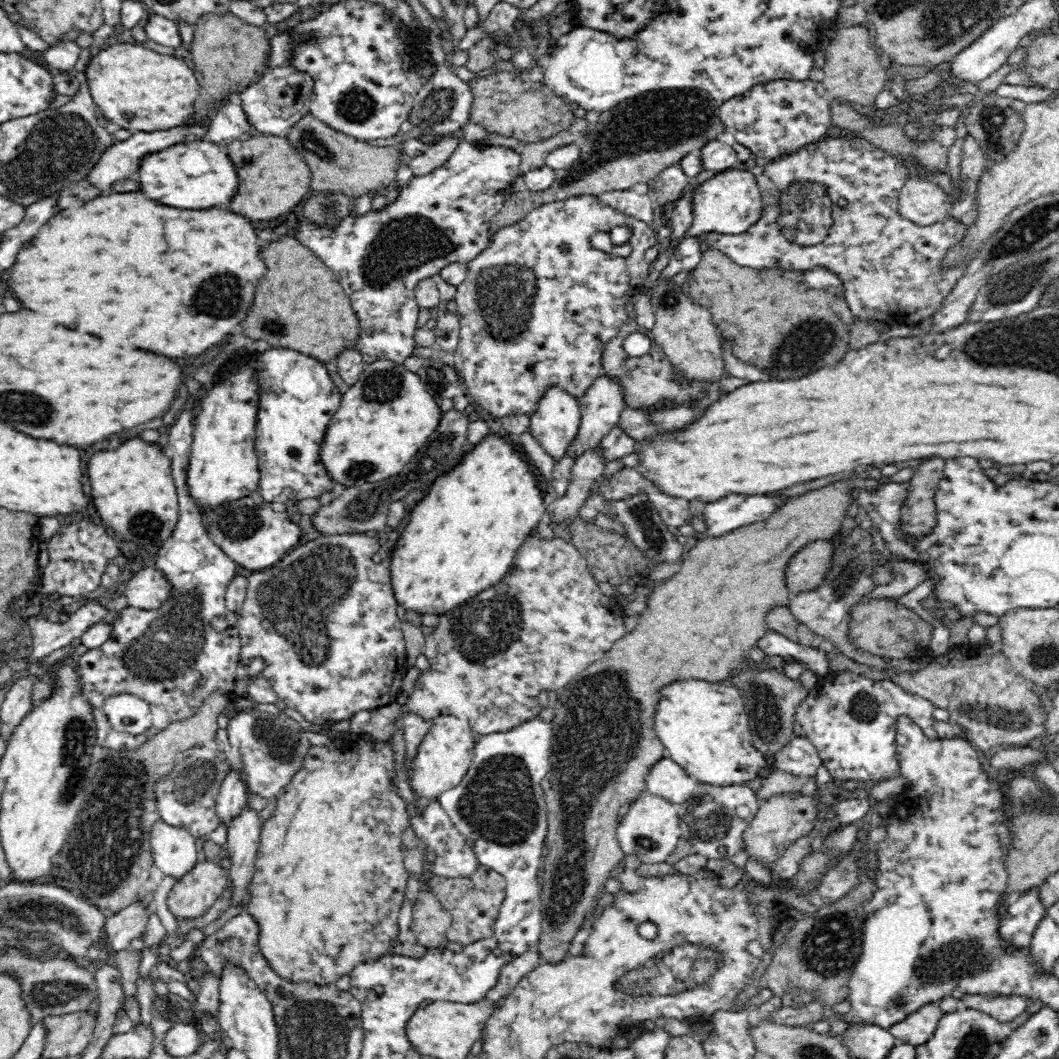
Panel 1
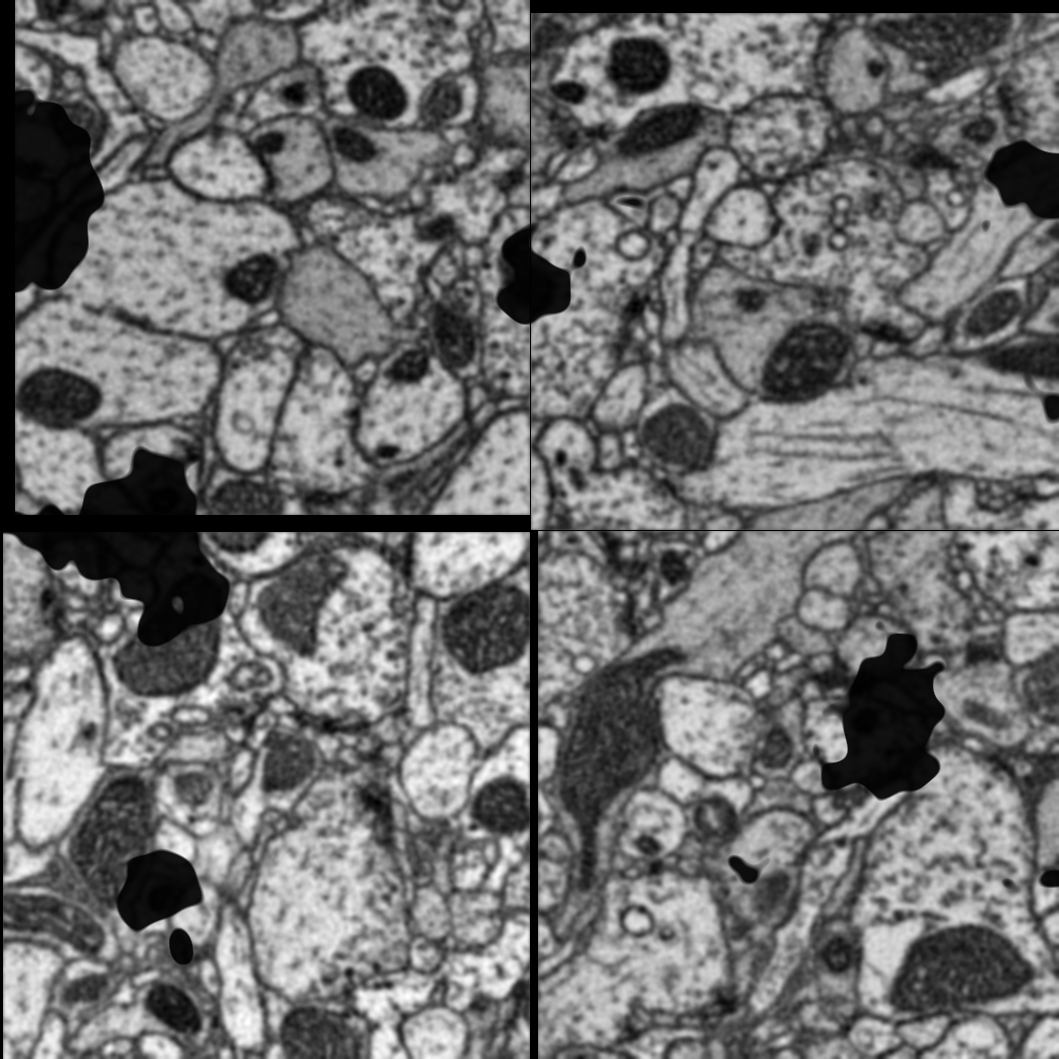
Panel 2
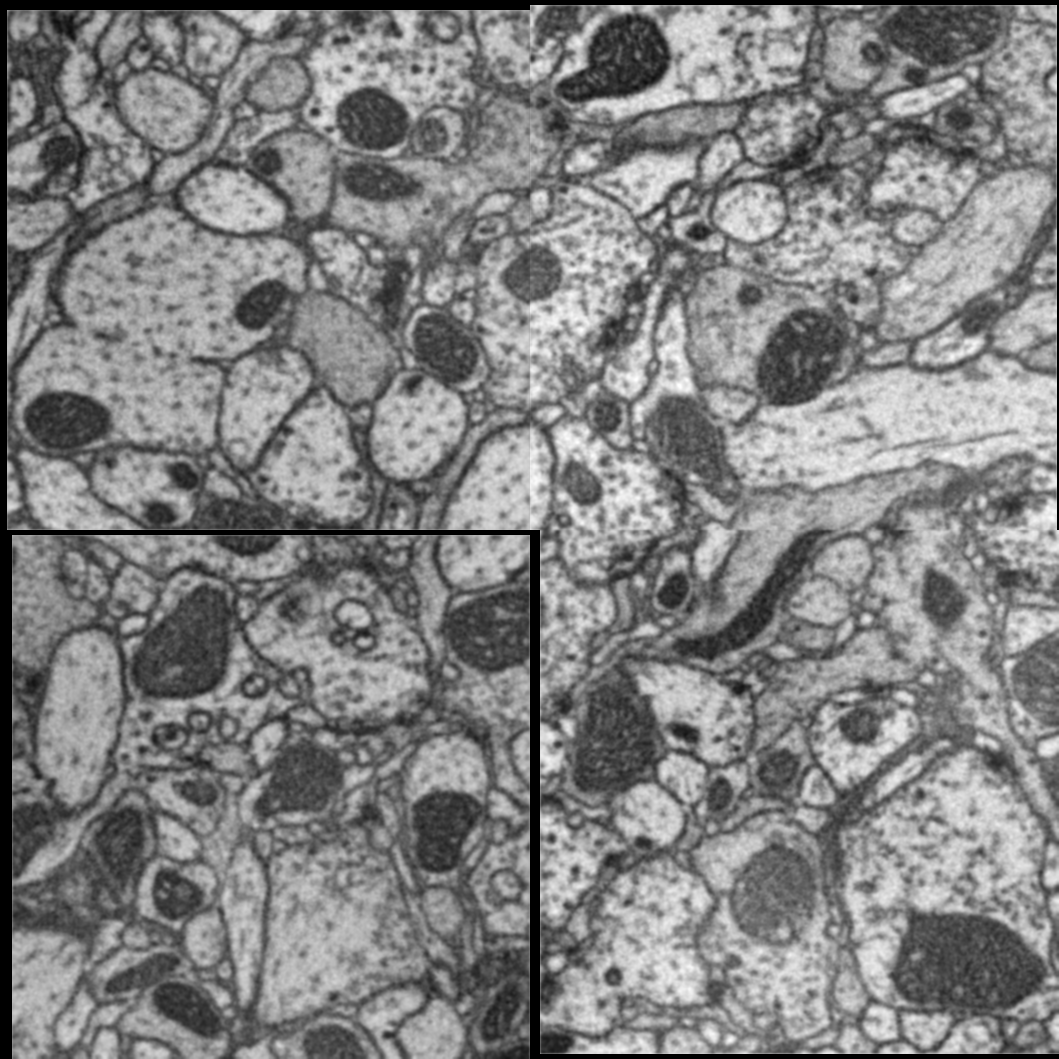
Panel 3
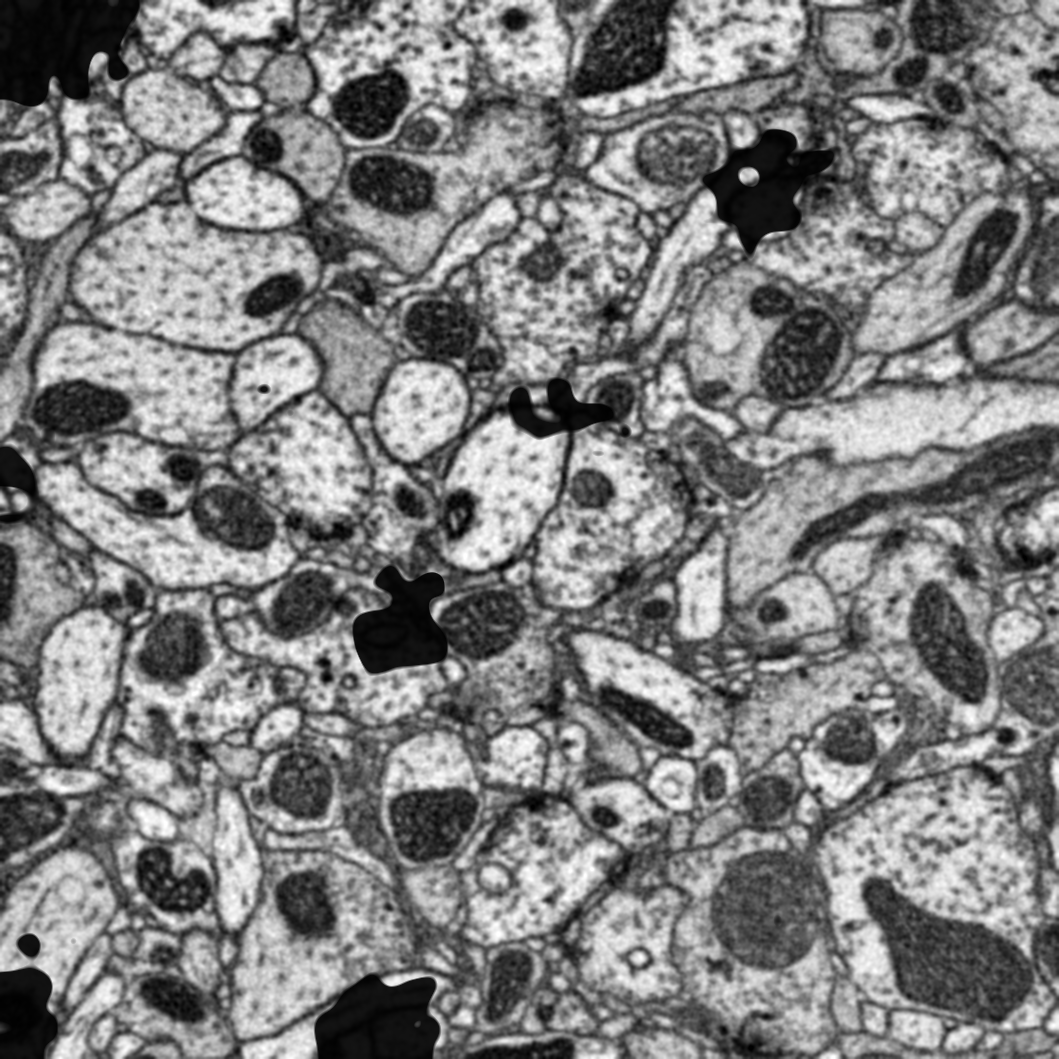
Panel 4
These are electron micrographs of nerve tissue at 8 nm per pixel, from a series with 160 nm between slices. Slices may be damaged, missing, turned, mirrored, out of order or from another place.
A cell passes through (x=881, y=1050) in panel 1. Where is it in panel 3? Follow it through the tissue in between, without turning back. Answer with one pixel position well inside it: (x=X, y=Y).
(x=881, y=1023)

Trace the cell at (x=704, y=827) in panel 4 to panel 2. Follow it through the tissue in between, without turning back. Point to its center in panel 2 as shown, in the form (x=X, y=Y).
(x=783, y=795)

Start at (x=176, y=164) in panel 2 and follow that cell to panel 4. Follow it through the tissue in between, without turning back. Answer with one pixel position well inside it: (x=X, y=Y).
(x=233, y=195)

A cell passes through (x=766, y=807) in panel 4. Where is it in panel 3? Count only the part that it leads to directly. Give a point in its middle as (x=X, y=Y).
(x=780, y=770)

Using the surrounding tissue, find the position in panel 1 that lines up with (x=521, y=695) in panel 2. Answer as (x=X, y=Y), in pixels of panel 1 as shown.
(x=519, y=693)

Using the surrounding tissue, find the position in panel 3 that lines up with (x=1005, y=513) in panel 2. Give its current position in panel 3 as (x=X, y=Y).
(x=1001, y=505)

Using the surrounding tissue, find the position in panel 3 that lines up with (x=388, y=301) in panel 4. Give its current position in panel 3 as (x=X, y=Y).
(x=394, y=310)

